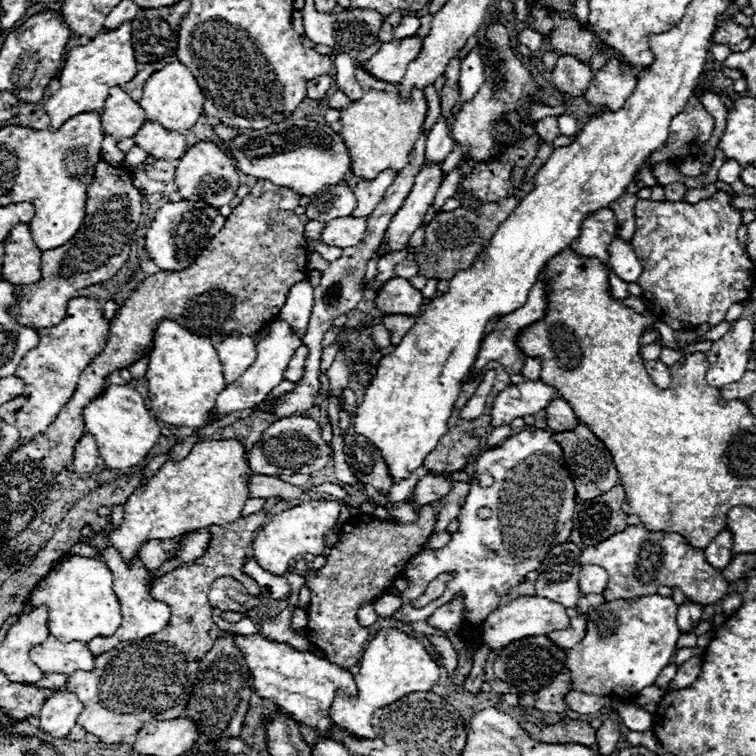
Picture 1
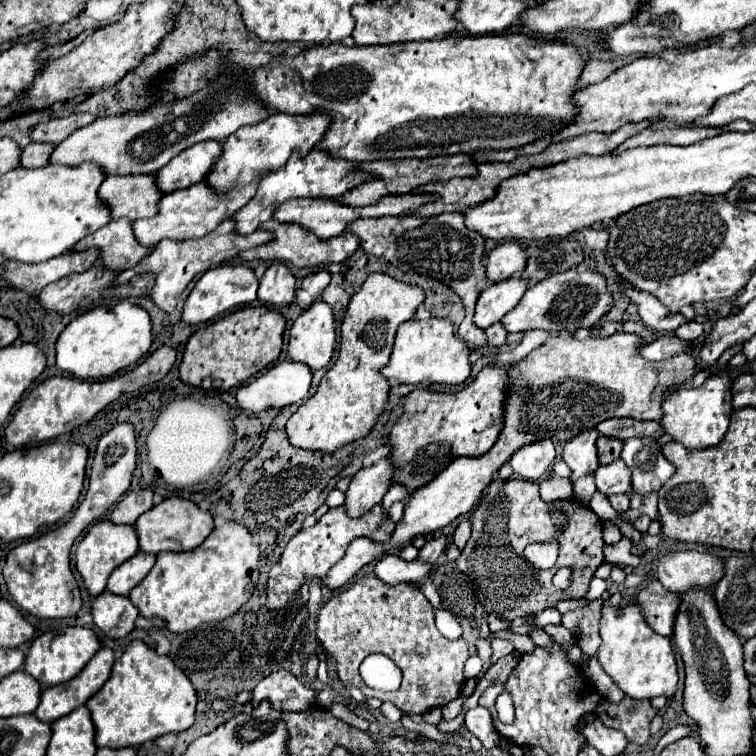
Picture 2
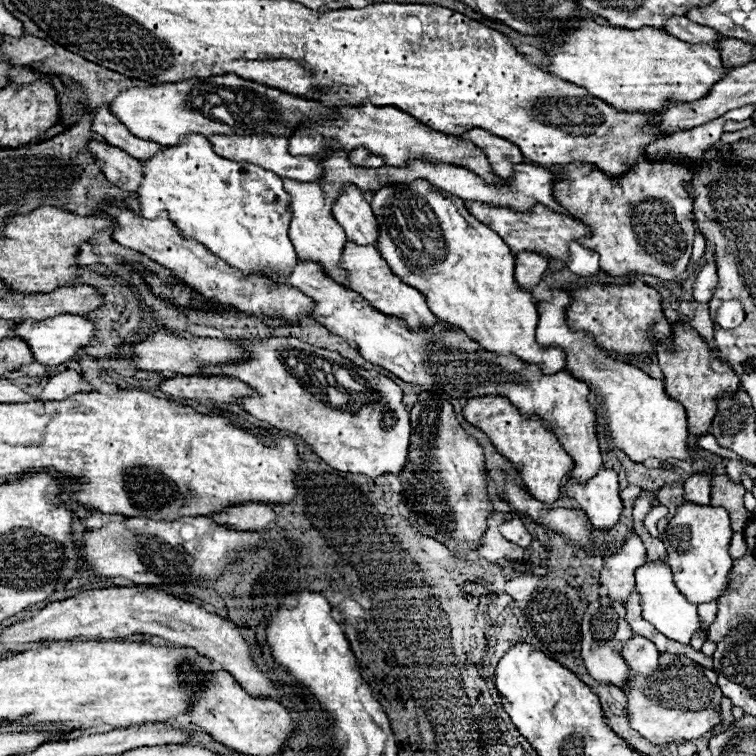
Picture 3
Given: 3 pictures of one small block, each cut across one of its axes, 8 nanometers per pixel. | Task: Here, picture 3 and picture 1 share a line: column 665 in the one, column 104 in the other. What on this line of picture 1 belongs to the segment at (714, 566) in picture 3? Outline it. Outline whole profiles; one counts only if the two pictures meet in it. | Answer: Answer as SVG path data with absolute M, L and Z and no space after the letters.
M204 440L196 444L184 460L168 460L144 488L136 490L124 504L120 528L112 530L112 526L108 526L102 534L92 532L92 546L112 544L120 550L124 560L130 562L138 556L138 548L146 540L170 540L184 532L208 528L210 524L234 522L242 516L242 508L248 500L250 476L248 450L240 440Z

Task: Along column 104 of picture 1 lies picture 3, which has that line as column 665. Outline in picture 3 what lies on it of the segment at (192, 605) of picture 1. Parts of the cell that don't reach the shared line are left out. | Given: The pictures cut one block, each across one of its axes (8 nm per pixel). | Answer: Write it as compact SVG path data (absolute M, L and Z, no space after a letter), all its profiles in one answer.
M660 652L656 672L650 678L630 674L624 694L630 726L658 746L674 740L696 740L720 722L716 708L720 706L722 692L716 684L716 674L686 656Z

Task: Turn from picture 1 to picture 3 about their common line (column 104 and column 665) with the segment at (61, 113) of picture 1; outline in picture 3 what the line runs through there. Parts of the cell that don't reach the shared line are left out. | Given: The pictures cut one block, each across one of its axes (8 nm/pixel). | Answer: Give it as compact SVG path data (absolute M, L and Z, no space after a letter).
M588 18L574 20L568 26L570 32L550 40L552 46L544 50L550 64L542 64L540 68L586 88L592 96L620 112L654 112L668 100L700 100L716 80L726 76L726 68L722 68L716 48L682 42L652 26L626 30L598 24Z

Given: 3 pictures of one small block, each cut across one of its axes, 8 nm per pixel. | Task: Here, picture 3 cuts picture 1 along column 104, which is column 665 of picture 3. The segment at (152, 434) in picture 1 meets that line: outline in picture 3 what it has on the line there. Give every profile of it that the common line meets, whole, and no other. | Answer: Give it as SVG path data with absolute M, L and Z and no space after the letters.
M558 288L552 290L552 304L538 302L540 320L536 328L536 340L542 346L564 348L566 368L570 368L578 380L590 384L590 388L596 390L598 396L604 400L610 420L608 428L614 444L624 454L628 454L632 462L642 464L650 458L656 458L660 460L660 464L670 464L670 460L684 460L692 464L694 458L688 450L690 432L686 426L686 412L682 404L678 404L666 394L662 380L650 378L646 372L638 370L632 364L622 364L608 358L604 352L600 352L592 336L580 330L570 330L564 320L566 304L570 304L570 296Z

